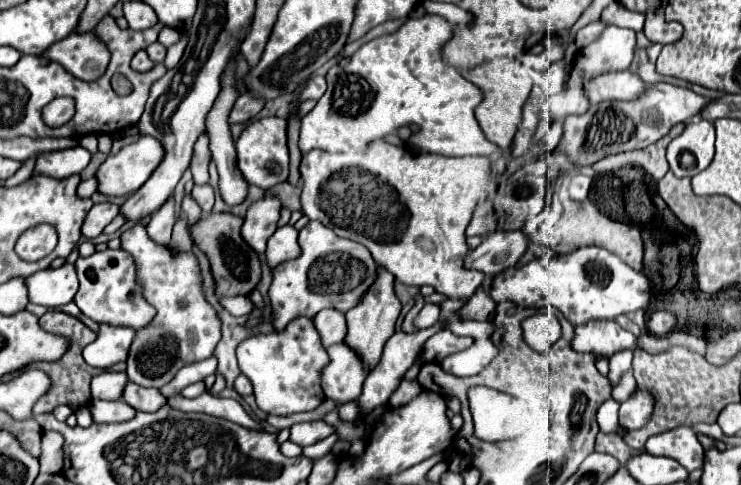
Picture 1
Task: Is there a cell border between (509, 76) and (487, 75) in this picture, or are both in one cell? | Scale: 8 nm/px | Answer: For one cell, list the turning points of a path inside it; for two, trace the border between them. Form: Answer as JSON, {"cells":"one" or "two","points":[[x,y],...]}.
{"cells":"one","points":[[498,77]]}

